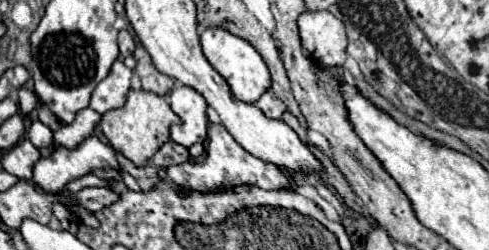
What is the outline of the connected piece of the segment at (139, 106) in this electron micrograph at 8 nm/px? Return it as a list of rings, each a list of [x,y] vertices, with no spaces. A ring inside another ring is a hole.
[[[129,90],[125,106],[105,112],[101,116],[99,126],[117,152],[127,156],[135,164],[145,164],[167,140],[171,140],[169,126],[175,120],[177,120],[177,116],[171,110],[165,96],[147,92],[147,90]]]

